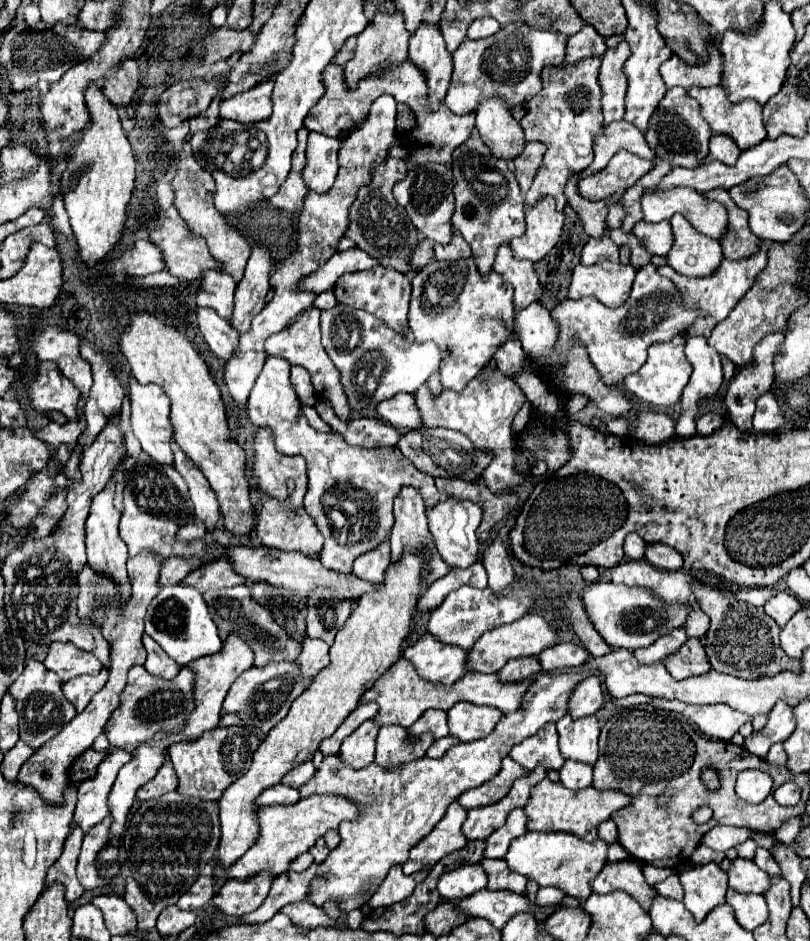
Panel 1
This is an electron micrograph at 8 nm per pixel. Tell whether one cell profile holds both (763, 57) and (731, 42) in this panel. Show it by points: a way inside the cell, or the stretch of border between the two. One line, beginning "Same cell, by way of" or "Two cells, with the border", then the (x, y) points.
Same cell, by way of (734, 40)

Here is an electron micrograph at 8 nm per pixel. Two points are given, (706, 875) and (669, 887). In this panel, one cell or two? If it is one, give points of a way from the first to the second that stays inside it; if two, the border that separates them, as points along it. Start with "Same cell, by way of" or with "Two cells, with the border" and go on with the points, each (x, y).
Two cells, with the border (678, 871), (680, 883), (682, 884), (682, 887), (685, 891), (683, 902)

